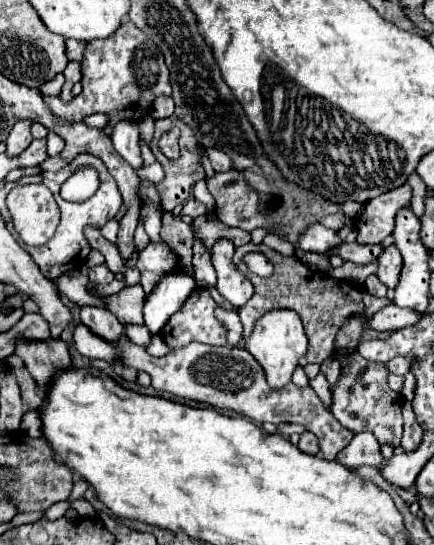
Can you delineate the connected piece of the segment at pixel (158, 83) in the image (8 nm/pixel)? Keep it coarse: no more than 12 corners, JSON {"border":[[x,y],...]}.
{"border":[[124,22],[86,44],[84,82],[70,102],[44,96],[58,118],[106,112],[138,120],[170,96],[164,54]]}

